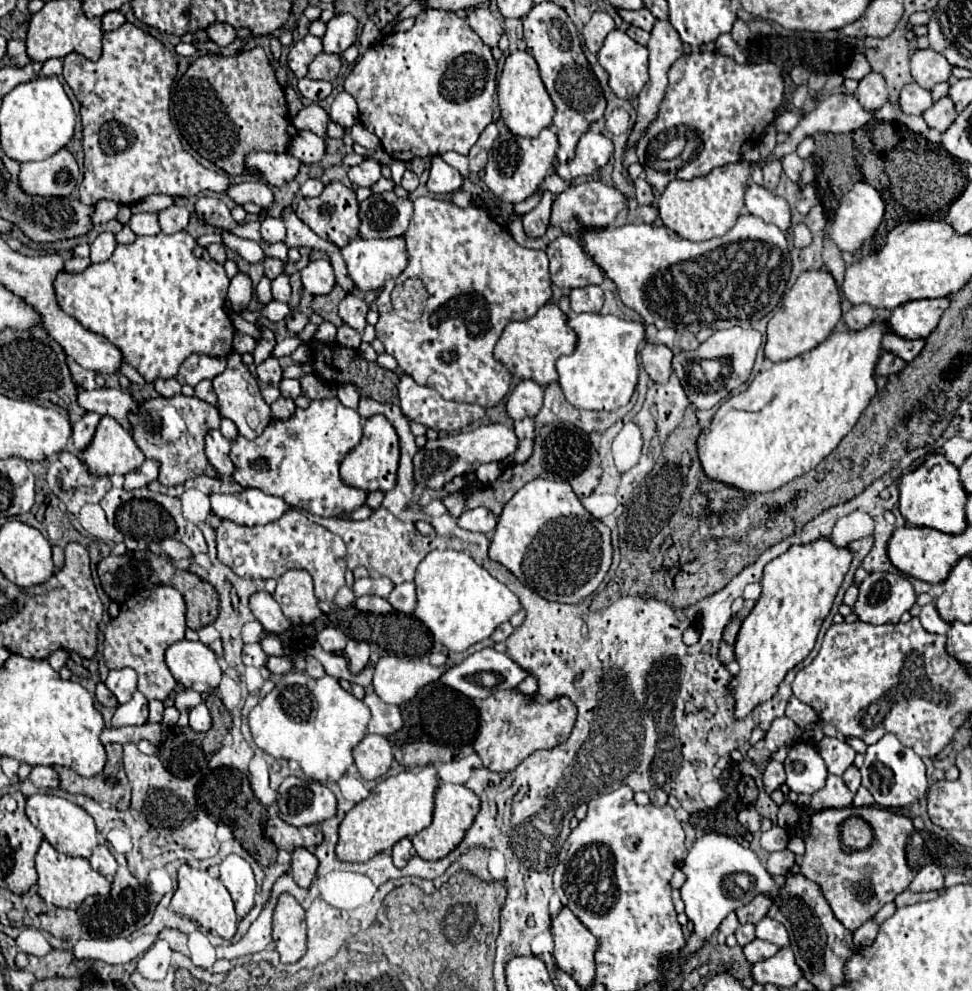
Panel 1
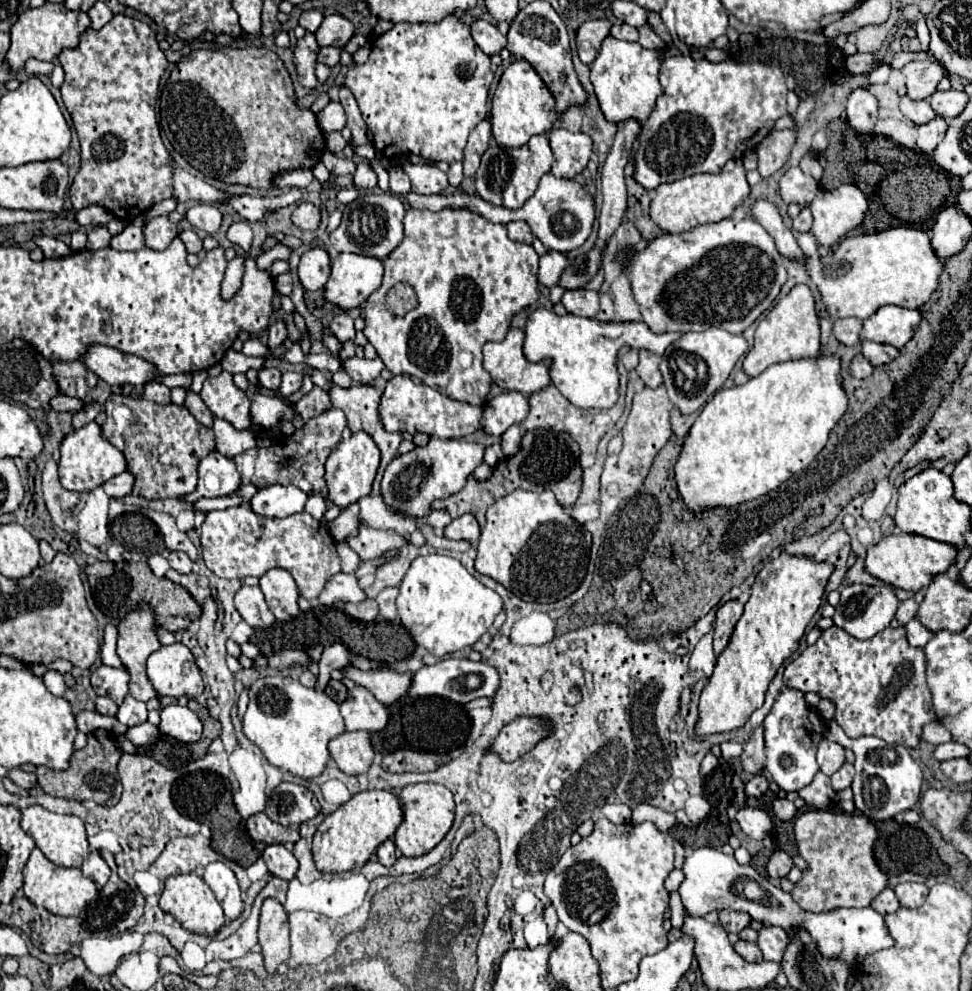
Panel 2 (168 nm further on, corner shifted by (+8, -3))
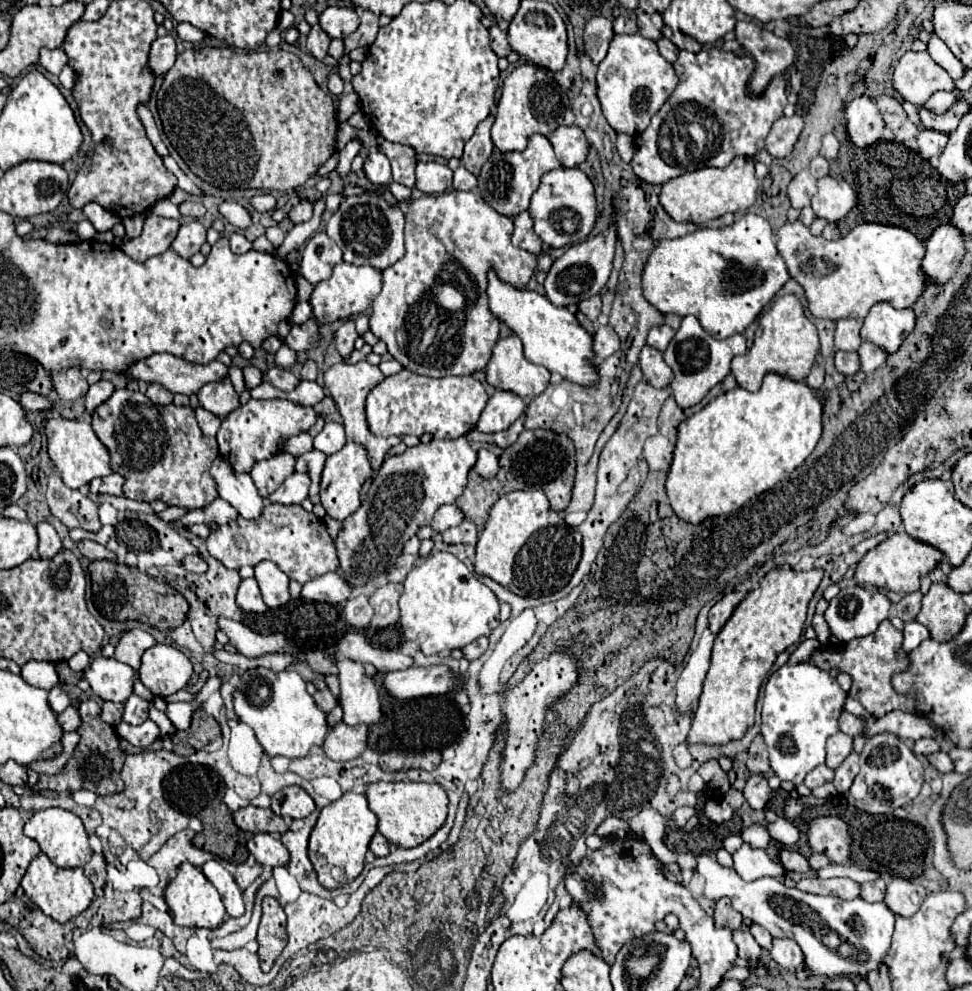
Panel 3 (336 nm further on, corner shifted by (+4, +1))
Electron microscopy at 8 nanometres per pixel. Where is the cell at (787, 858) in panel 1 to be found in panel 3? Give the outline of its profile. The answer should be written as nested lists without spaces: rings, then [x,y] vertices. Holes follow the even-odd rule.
[[[781,849],[779,857],[781,857],[781,865],[783,865],[785,869],[789,869],[789,871],[797,871],[797,873],[807,873],[807,871],[809,871],[807,859],[805,859],[801,853],[797,853],[797,851]]]

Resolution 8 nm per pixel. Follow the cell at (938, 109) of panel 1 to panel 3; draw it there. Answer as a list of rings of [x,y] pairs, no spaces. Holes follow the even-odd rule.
[[[921,129],[917,141],[919,141],[919,153],[925,159],[931,159],[931,157],[941,155],[941,151],[945,149],[947,133],[941,133],[941,131],[935,131],[935,129]]]

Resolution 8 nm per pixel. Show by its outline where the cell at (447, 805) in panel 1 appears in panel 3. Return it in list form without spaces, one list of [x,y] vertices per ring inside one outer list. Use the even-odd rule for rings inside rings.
[[[373,783],[367,789],[371,811],[379,817],[379,833],[393,845],[411,849],[427,841],[447,819],[449,799],[439,783]]]

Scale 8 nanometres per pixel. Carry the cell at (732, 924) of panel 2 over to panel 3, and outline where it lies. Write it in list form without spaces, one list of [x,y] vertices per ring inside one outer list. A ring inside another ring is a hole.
[[[719,899],[717,901],[717,907],[715,907],[715,925],[719,927],[729,927],[729,929],[739,929],[743,923],[743,915],[737,913],[733,907],[731,907],[731,901],[727,899]]]

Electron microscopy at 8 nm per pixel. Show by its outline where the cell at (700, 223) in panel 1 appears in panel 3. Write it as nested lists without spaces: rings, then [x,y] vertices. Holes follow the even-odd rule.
[[[735,157],[735,161],[731,161],[731,165],[725,169],[705,167],[667,181],[659,193],[659,201],[673,221],[703,225],[711,219],[723,217],[725,213],[745,211],[755,203],[755,195],[757,195],[757,179],[753,159]]]

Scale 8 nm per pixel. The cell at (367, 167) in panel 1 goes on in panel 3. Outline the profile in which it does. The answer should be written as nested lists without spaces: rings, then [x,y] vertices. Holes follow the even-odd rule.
[[[371,149],[369,155],[365,157],[365,167],[363,167],[367,179],[373,185],[387,185],[391,183],[391,167],[387,161],[387,155],[381,153],[379,149]]]

